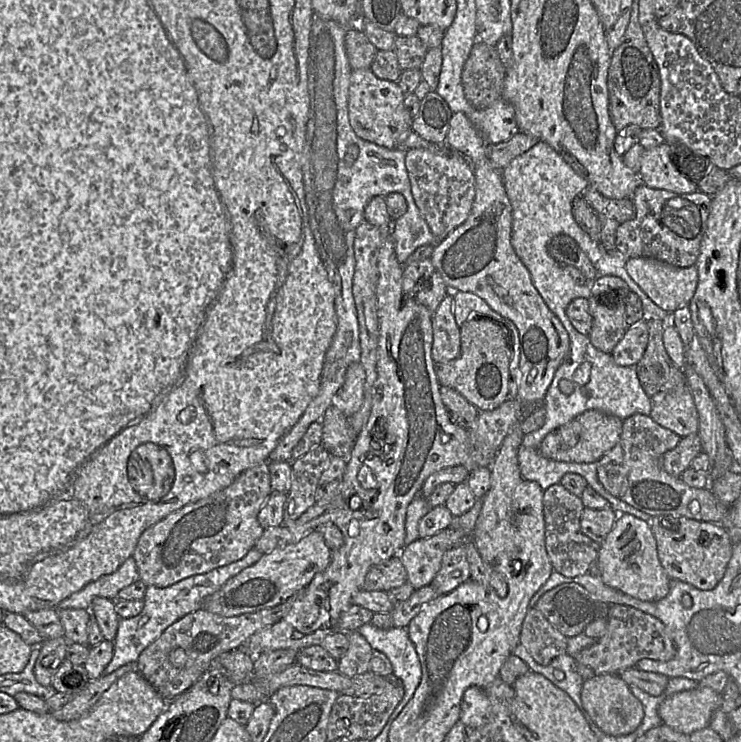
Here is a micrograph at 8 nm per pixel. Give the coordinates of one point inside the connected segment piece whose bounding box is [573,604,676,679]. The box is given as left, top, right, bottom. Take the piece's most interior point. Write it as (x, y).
(631, 635)

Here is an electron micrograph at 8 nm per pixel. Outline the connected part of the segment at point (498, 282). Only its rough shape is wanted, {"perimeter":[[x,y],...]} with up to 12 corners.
{"perimeter":[[463,112],[446,145],[475,178],[469,216],[437,241],[446,286],[519,336],[517,397],[538,404],[569,335],[511,245],[512,207]]}

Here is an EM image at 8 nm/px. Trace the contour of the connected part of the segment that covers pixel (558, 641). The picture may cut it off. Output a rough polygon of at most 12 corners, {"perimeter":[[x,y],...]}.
{"perimeter":[[530,607],[519,643],[537,663],[566,653],[568,637]]}

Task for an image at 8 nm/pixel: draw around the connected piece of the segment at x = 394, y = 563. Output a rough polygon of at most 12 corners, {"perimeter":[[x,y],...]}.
{"perimeter":[[399,556],[371,567],[363,589],[389,592],[406,584]]}

